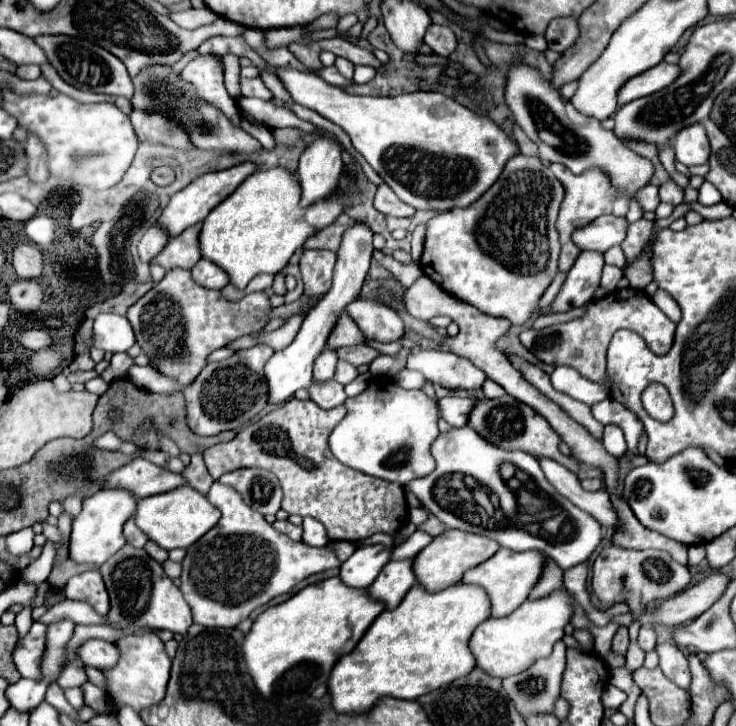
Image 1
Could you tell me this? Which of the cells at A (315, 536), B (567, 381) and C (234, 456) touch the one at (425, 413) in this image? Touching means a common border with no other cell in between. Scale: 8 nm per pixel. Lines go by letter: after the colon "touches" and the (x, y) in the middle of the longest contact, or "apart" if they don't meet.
A: apart
B: apart
C: touches (349, 465)

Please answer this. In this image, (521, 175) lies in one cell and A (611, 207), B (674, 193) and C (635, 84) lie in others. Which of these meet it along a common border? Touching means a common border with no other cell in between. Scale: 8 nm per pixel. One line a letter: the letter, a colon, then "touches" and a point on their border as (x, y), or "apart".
A: touches (557, 214)
B: apart
C: apart

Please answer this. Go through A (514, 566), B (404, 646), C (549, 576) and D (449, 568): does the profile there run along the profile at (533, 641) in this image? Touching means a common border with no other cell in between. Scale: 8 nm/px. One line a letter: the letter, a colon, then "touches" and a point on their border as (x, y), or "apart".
A: touches (512, 612)
B: touches (470, 640)
C: touches (546, 595)
D: apart

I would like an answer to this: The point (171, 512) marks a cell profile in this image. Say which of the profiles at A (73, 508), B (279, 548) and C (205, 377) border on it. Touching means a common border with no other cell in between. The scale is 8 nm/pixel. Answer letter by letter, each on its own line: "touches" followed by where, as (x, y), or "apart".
A: apart
B: touches (214, 524)
C: apart

